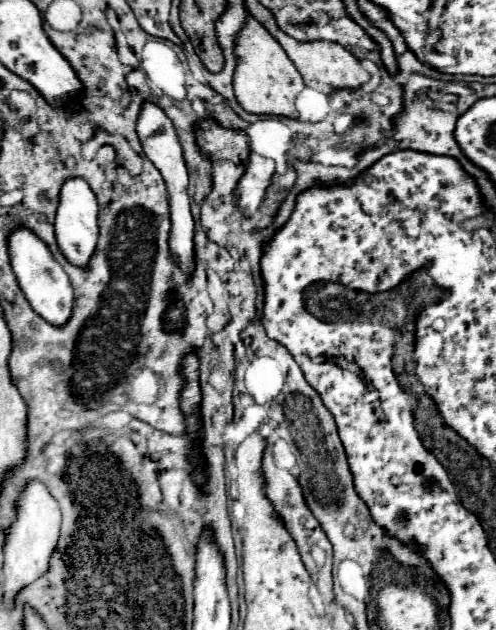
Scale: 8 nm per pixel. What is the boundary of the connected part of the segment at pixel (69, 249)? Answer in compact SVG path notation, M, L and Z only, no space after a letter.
M79 177L65 181L61 189L61 203L59 203L57 217L55 217L55 233L57 233L57 245L61 253L73 265L87 267L95 253L97 239L99 239L99 203L91 187Z

